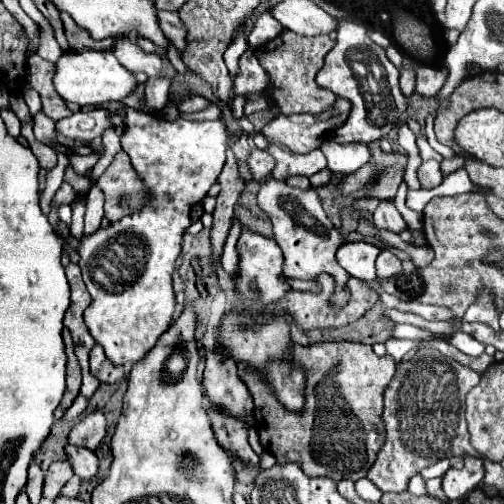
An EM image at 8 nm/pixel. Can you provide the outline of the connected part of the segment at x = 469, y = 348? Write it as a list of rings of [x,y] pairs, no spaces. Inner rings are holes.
[[[459,331],[459,333],[455,333],[453,337],[449,337],[449,339],[445,339],[449,345],[453,345],[453,347],[457,347],[461,353],[467,353],[467,355],[473,355],[473,357],[479,357],[483,351],[485,351],[485,347],[477,341],[477,339],[473,339],[469,333],[463,333],[463,331]]]

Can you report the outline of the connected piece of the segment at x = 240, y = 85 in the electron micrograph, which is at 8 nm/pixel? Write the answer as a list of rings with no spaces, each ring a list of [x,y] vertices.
[[[247,49],[241,55],[239,61],[239,75],[233,79],[233,87],[237,95],[253,93],[253,91],[265,91],[269,87],[269,75],[259,65],[259,59],[255,57],[255,49]]]

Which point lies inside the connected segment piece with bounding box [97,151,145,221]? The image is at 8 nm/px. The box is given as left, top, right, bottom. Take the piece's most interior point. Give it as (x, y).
(119, 178)

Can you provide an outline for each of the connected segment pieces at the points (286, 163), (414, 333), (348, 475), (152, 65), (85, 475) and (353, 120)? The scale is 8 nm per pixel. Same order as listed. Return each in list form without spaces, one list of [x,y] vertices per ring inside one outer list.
[[[269,145],[267,153],[271,153],[277,161],[277,165],[271,173],[275,179],[287,179],[291,175],[311,177],[317,171],[323,171],[327,167],[325,155],[321,153],[321,149],[315,149],[315,151],[305,153],[305,155],[293,155],[293,153],[287,153],[275,145]]]
[[[395,325],[393,327],[393,337],[397,339],[413,339],[413,341],[425,341],[425,339],[433,339],[435,335],[425,331],[425,329],[419,329],[419,327],[413,327],[413,325]]]
[[[313,343],[309,347],[291,345],[293,363],[305,369],[305,411],[293,415],[285,411],[269,385],[261,379],[261,371],[241,363],[239,377],[249,387],[249,393],[255,401],[255,427],[261,439],[261,445],[277,457],[277,463],[297,463],[305,475],[309,477],[329,477],[333,481],[351,479],[357,481],[367,475],[369,467],[377,459],[377,451],[381,451],[381,443],[385,443],[385,427],[381,427],[381,407],[383,407],[383,391],[395,375],[395,361],[389,355],[375,355],[369,345],[361,343]]]
[[[128,38],[117,39],[113,53],[117,55],[119,63],[123,63],[123,67],[129,69],[133,75],[139,75],[139,73],[145,73],[147,77],[165,75],[169,79],[173,79],[177,75],[175,67],[171,65],[171,61],[167,57],[145,53]]]
[[[67,445],[67,457],[75,469],[75,473],[81,477],[81,479],[93,479],[99,471],[99,459],[93,451],[85,449],[85,447],[73,447],[73,445]]]
[[[339,21],[339,31],[337,31],[337,43],[335,47],[327,53],[323,69],[316,76],[317,84],[325,89],[332,91],[336,96],[345,97],[353,103],[351,115],[347,119],[347,123],[335,131],[333,135],[329,135],[329,139],[333,139],[335,143],[351,143],[351,141],[379,141],[383,139],[393,127],[401,125],[399,119],[403,119],[405,109],[407,109],[407,99],[403,97],[401,89],[399,89],[399,69],[387,59],[385,49],[375,45],[367,33],[367,29],[359,23],[353,21]]]

